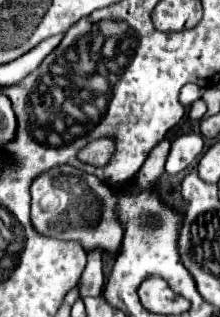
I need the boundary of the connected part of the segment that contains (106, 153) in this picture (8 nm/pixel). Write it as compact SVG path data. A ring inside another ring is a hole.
M101 138L101 140L93 140L89 142L81 152L79 152L79 158L87 164L93 164L93 166L105 166L109 162L113 154L113 140L109 138Z

